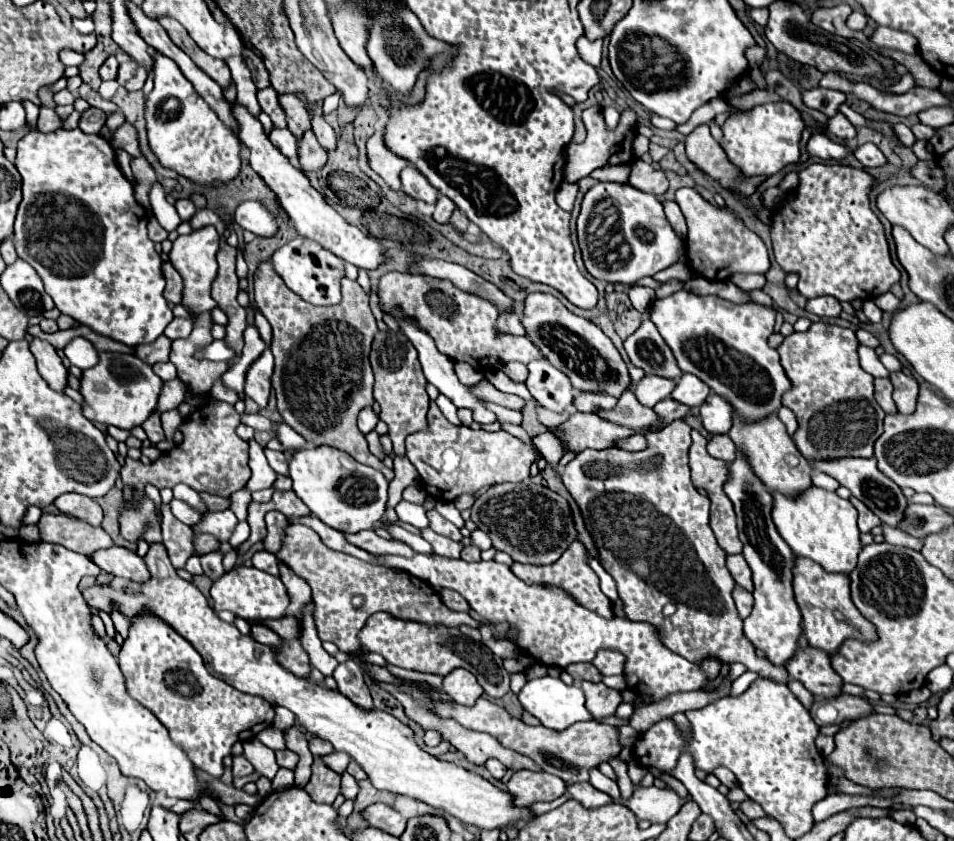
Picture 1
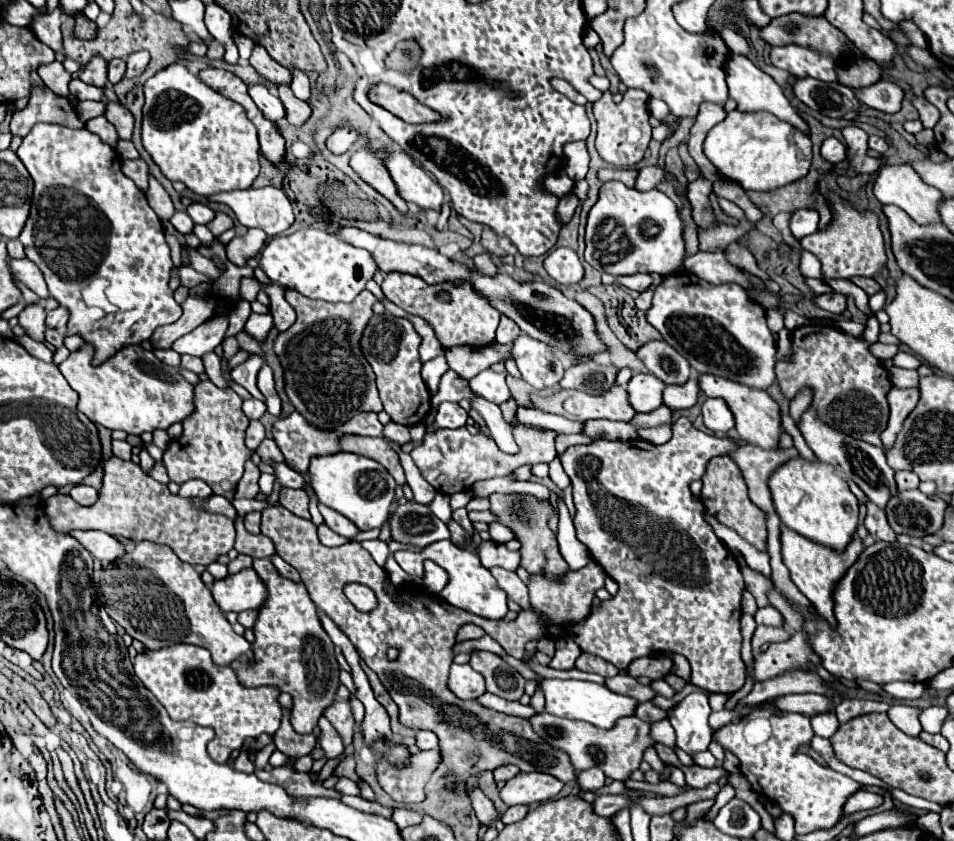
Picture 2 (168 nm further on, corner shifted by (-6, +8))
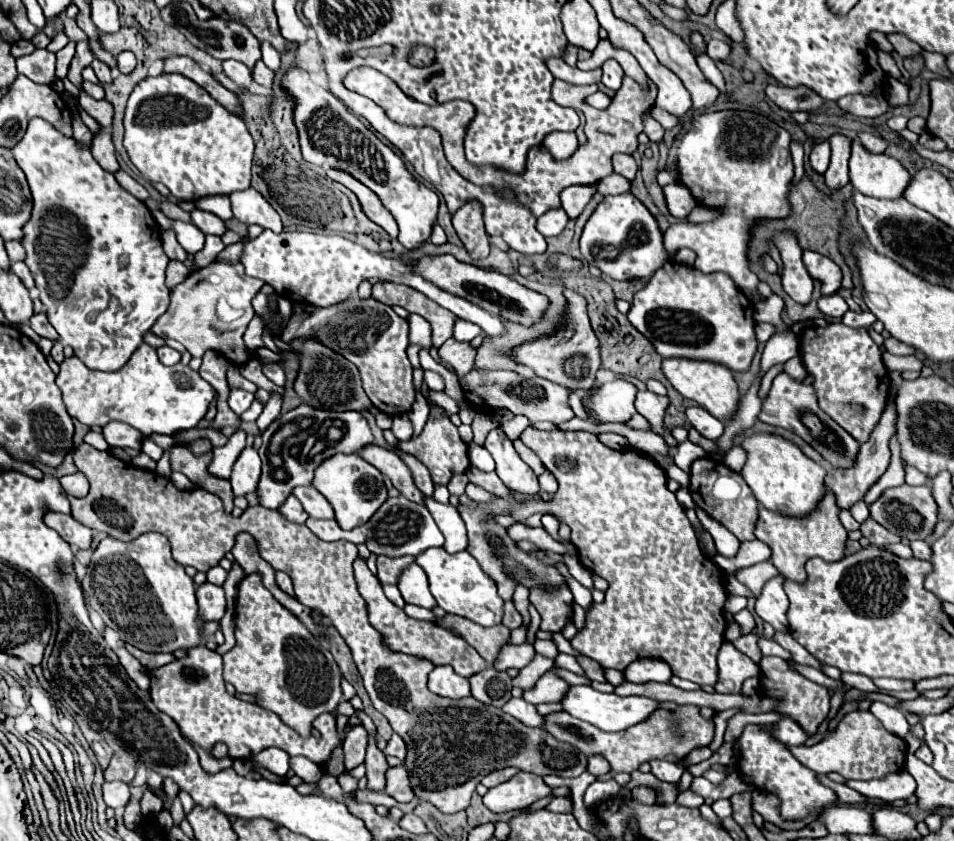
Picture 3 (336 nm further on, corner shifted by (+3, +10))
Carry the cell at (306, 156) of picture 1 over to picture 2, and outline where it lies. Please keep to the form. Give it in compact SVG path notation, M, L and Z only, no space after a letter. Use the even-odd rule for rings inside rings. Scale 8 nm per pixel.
M278 84L278 98L282 100L284 108L286 108L286 120L290 124L304 124L310 118L310 106L298 98L294 98L294 94L290 94L290 86L288 84Z

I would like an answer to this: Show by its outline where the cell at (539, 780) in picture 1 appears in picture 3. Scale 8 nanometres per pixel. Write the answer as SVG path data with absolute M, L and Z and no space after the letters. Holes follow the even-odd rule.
M517 772L511 780L505 784L499 784L497 788L491 788L483 796L483 804L491 812L509 812L509 810L525 810L539 798L545 798L553 792L541 776L529 774L529 772Z

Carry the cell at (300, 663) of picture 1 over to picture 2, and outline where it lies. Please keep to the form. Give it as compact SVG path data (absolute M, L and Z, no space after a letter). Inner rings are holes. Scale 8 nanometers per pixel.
M269 558L254 559L252 567L268 586L268 598L258 608L258 618L252 628L252 660L240 656L230 664L230 668L236 672L236 678L242 686L274 686L278 692L290 694L292 728L298 734L308 734L314 730L324 710L334 704L334 696L340 686L340 666L334 644L320 626L316 606L302 584L294 584L282 577Z

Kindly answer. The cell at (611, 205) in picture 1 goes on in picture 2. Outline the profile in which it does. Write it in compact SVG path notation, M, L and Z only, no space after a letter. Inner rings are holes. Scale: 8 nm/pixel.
M606 182L600 190L600 198L588 214L586 224L586 262L600 272L608 272L612 276L630 276L636 272L656 272L660 276L674 274L684 262L684 240L682 240L682 222L674 202L658 192L638 192L634 188L626 188L622 182Z

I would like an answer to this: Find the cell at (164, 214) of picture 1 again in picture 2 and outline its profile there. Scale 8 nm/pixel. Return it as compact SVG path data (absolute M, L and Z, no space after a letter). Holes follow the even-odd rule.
M176 212L176 214L170 218L170 224L172 224L180 234L184 234L184 236L194 230L192 218L190 218L188 214L184 214L184 212Z

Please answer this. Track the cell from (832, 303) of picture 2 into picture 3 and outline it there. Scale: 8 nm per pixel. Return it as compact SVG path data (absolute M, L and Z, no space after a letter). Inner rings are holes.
M831 294L831 296L821 296L819 298L819 310L827 316L827 318L841 318L847 312L847 304L839 294Z

